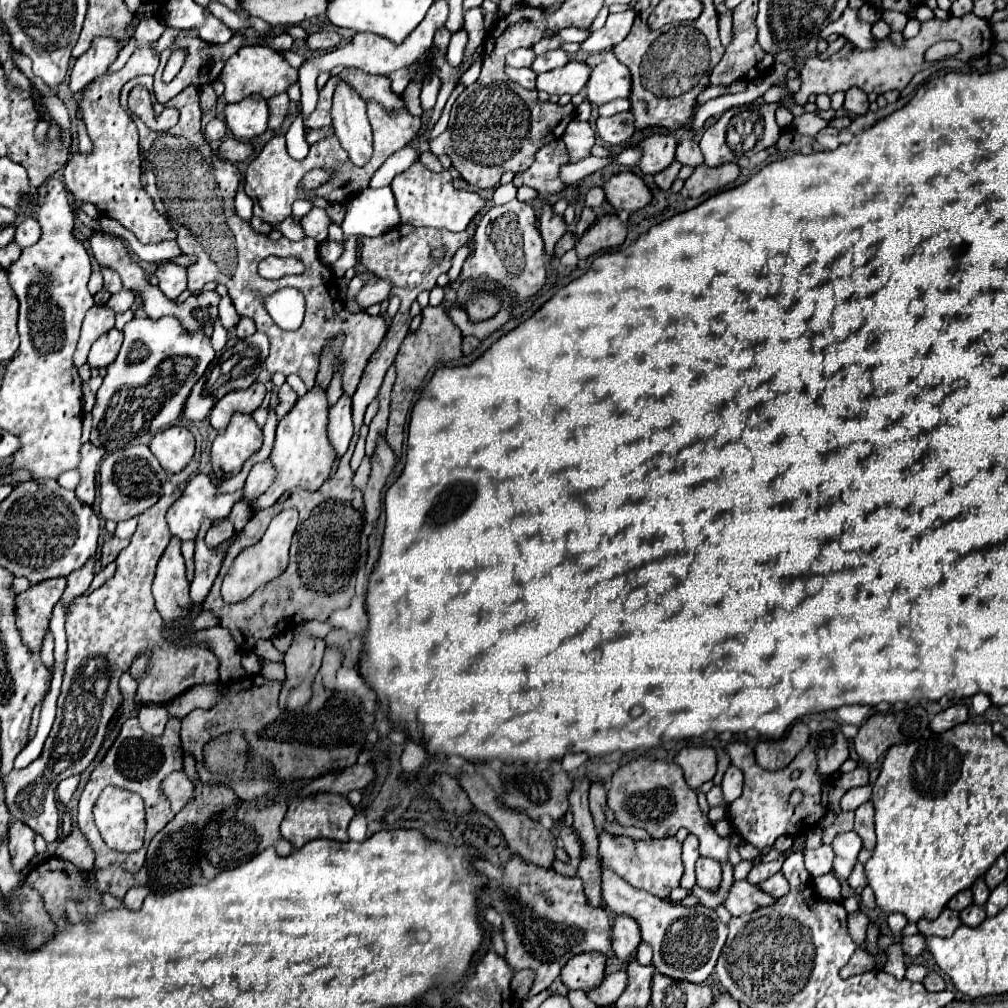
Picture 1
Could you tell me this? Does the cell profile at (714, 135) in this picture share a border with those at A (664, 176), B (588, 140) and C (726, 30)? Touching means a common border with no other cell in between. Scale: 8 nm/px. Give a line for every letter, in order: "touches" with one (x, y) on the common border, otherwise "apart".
A: apart
B: apart
C: apart

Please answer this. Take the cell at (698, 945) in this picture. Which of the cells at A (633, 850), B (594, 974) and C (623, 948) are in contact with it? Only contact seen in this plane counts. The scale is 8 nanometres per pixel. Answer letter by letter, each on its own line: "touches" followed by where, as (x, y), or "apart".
A: touches (632, 885)
B: apart
C: touches (634, 921)

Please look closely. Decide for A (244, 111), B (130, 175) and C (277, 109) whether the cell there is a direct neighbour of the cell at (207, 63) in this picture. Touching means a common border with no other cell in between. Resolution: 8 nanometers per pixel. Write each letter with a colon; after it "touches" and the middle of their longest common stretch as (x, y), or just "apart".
A: apart
B: touches (156, 65)
C: apart

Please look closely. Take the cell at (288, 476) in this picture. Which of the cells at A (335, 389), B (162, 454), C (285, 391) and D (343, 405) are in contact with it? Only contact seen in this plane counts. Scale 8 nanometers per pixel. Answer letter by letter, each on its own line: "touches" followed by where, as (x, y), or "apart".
A: touches (327, 397)
B: apart
C: touches (289, 409)
D: touches (328, 434)

